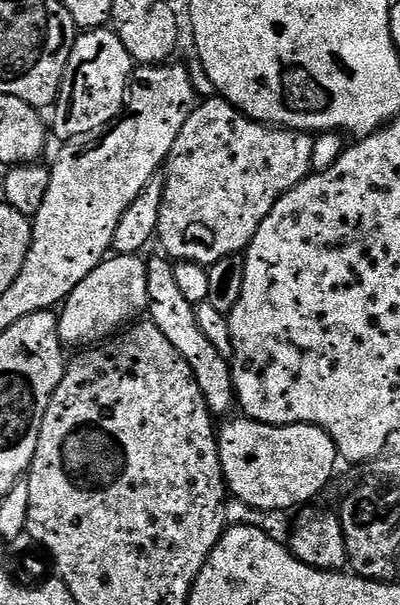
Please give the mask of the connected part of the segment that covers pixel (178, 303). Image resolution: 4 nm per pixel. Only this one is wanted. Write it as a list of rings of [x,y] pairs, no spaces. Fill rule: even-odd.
[[[151,273],[149,275],[148,297],[147,311],[150,320],[158,325],[163,335],[167,337],[167,341],[170,341],[171,345],[174,345],[180,355],[191,365],[210,412],[217,417],[227,414],[232,407],[235,407],[232,366],[214,349],[207,341],[207,337],[204,337],[202,330],[199,329],[198,322],[195,321],[194,304],[189,303],[183,297],[183,293],[180,292],[179,285],[175,284],[171,273],[165,273],[165,275]]]

